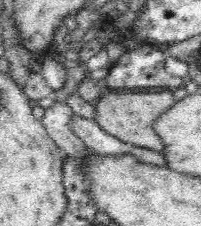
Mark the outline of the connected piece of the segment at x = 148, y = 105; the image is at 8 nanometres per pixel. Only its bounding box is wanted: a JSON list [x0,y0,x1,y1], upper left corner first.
[93,91,176,153]

